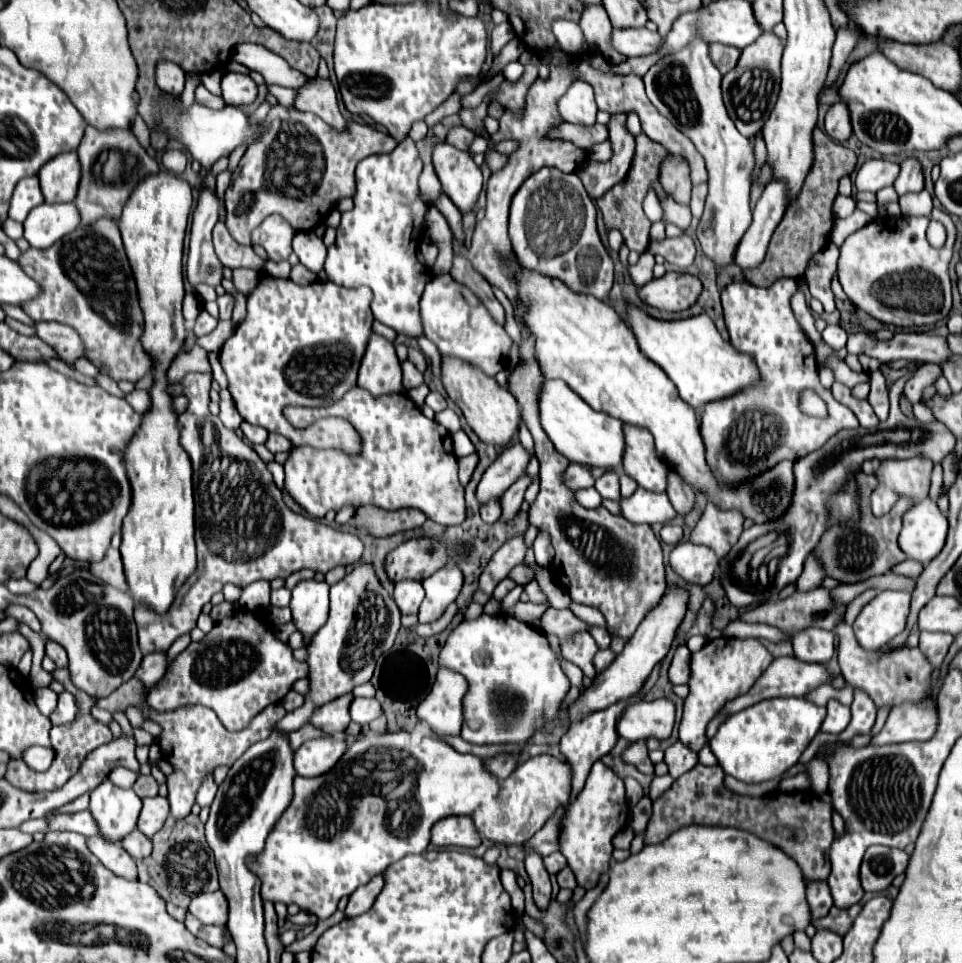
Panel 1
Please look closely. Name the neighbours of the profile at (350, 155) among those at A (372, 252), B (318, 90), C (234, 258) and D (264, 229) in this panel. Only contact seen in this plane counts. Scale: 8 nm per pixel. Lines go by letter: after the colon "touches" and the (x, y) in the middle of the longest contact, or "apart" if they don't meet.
A: touches (366, 157)
B: touches (321, 119)
C: touches (232, 237)
D: touches (270, 215)

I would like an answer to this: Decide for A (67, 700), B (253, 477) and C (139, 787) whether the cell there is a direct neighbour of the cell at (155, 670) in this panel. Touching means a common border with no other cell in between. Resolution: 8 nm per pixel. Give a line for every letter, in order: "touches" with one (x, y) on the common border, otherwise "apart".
A: apart
B: touches (155, 651)
C: apart

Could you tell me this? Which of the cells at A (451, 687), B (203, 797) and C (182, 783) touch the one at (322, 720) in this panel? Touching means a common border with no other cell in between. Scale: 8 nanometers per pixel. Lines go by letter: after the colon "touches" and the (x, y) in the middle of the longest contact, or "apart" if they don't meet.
A: apart
B: apart
C: apart

